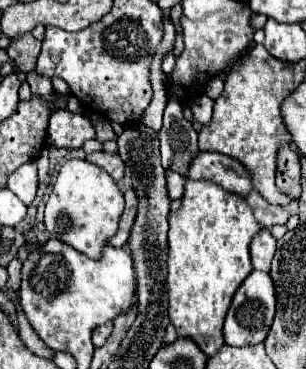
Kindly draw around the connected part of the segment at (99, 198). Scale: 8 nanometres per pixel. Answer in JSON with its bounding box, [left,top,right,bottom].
[44,158,124,260]

